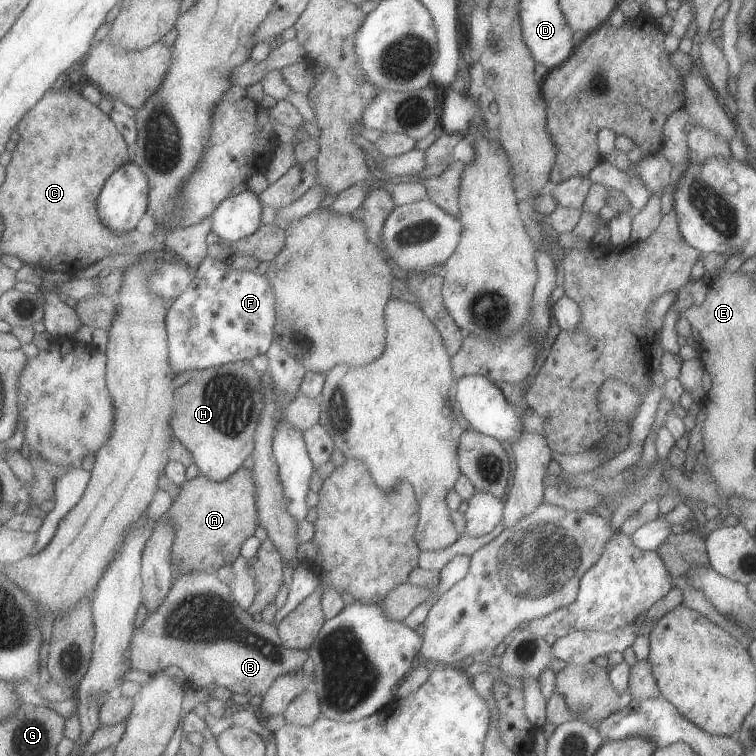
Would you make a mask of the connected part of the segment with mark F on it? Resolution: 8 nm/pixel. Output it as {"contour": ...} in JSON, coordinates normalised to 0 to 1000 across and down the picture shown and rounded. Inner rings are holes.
{"contour":[[[275,337],[272,344],[267,348],[267,352],[263,354],[253,380],[226,405],[222,411],[221,427],[224,429],[224,448],[226,455],[229,491],[234,497],[243,491],[274,488],[315,478],[333,478],[339,472],[347,472],[354,468],[360,456],[366,451],[365,429],[368,429],[368,409],[364,380],[358,377],[354,365],[341,360],[340,356],[333,358],[310,357],[310,354],[307,354],[307,352],[300,347]]]}

